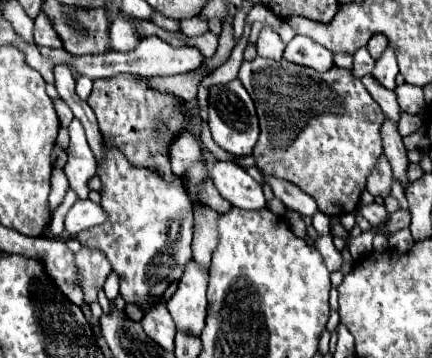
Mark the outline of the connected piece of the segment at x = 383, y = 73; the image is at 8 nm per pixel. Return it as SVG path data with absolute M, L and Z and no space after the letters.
M389 46L383 56L375 62L375 68L371 70L371 74L375 74L375 80L381 84L381 86L387 86L389 90L395 90L395 76L399 74L399 68L397 68L397 56L395 56L395 50Z

